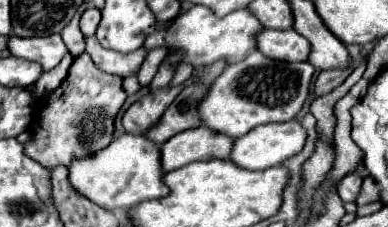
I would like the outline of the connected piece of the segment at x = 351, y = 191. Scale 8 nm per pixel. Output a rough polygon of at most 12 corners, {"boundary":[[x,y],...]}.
{"boundary":[[346,175],[338,185],[342,201],[356,201],[362,187],[358,175]]}

